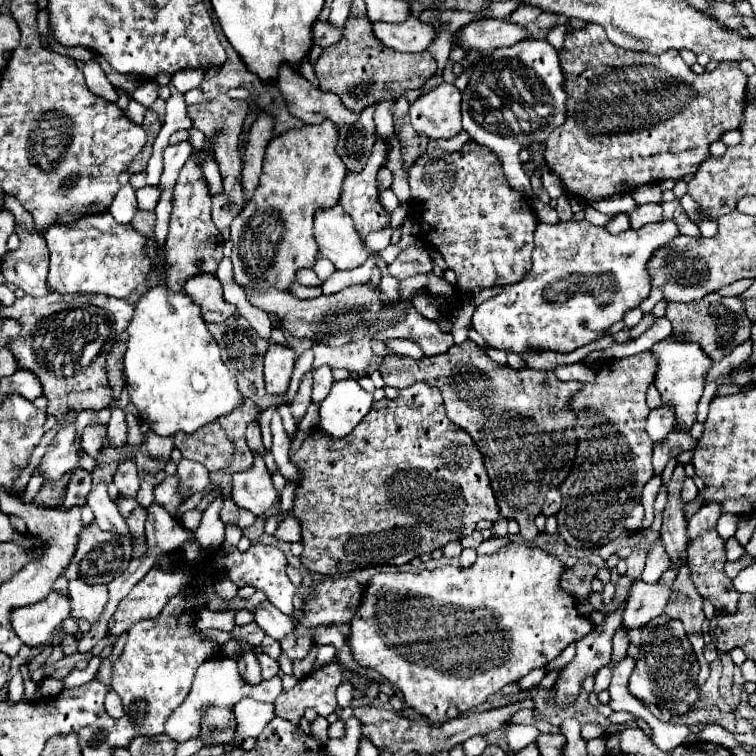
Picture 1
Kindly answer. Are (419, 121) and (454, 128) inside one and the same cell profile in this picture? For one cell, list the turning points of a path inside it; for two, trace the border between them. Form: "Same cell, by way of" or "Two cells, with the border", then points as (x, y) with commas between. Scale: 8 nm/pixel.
Same cell, by way of (437, 132)

